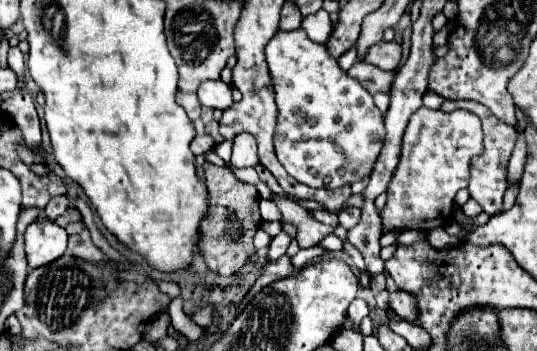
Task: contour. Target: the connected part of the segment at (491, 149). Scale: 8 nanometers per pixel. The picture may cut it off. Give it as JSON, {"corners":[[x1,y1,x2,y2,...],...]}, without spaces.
{"corners":[[444,101,442,107,440,107,440,111,444,111,444,113,452,113,454,109,466,109,466,111,478,115,480,121,482,121,484,151,480,155,476,155,470,163,468,191,470,191,470,197,476,203,480,203,480,207,488,215,496,215,502,207,502,197,504,197,504,191,508,187,508,183,506,183,506,163,508,163,508,159,512,155,512,149,514,149,514,143,516,143,516,129,508,127,506,123,500,123,500,119,490,115,490,111,482,103,476,103,476,101]]}

